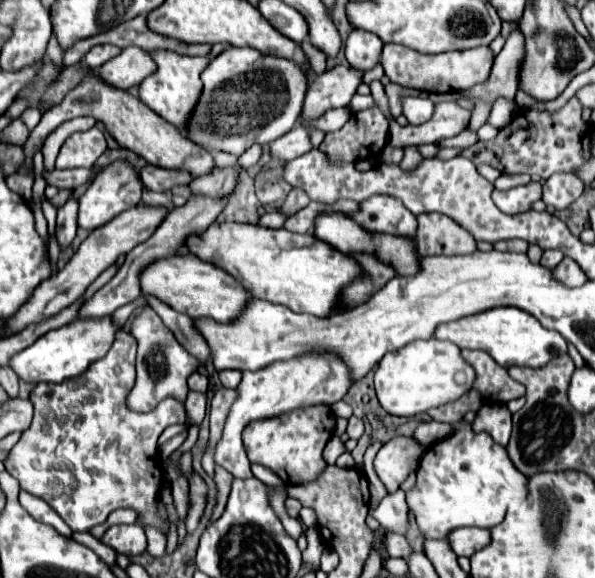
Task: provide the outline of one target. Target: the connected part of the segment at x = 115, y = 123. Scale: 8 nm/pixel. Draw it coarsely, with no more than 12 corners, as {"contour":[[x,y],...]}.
{"contour":[[85,78],[23,146],[77,116],[101,120],[153,166],[211,174],[213,156],[123,90]]}

